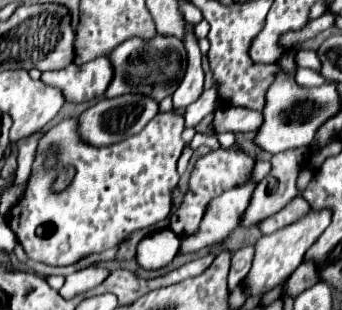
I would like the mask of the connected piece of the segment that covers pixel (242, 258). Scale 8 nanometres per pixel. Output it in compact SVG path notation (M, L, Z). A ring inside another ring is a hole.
M244 247L232 255L232 269L230 269L230 277L228 277L230 291L236 289L238 283L244 279L244 275L250 271L252 253L254 253L254 247Z

